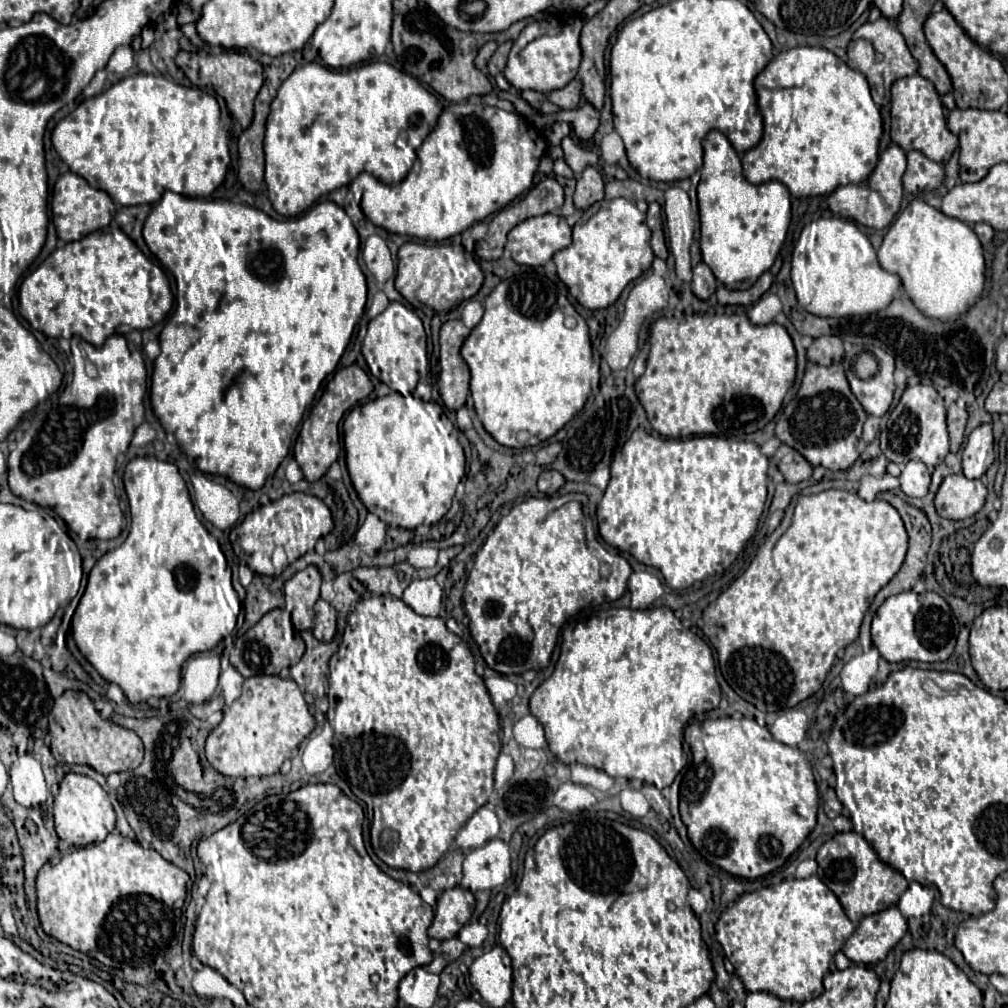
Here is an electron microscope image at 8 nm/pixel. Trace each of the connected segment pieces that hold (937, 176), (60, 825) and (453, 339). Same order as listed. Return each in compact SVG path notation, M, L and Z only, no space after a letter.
M909 151L907 153L907 171L903 175L905 191L913 195L931 193L939 189L945 181L945 169L943 165L927 159L921 151Z
M67 773L59 785L59 793L55 797L55 831L61 841L68 845L91 845L103 841L111 831L115 831L115 811L109 801L109 795L101 789L101 785L85 775Z
M447 321L441 327L441 355L439 355L439 393L444 406L457 411L465 405L469 395L469 367L461 357L461 345L467 339L469 329L459 321Z

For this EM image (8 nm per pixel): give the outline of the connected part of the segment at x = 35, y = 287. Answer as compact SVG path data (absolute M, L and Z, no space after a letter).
M115 227L115 229L101 229L101 231L95 231L95 233L91 233L91 235L83 237L83 239L79 239L79 241L73 241L73 243L67 243L65 247L61 247L61 249L55 249L33 273L29 273L29 275L23 279L23 283L21 283L21 287L19 287L19 313L21 313L23 319L29 321L29 325L31 325L33 329L39 329L39 331L45 333L47 337L65 337L65 339L71 339L73 335L79 335L79 337L83 337L87 343L91 343L91 345L95 345L95 347L101 347L101 345L105 343L105 339L111 337L111 335L127 335L127 333L131 333L131 331L135 331L135 329L141 329L141 331L143 331L143 329L153 327L155 323L159 323L159 321L163 321L163 319L167 317L167 313L171 311L171 305L173 305L173 295L171 295L169 283L167 283L165 271L159 269L159 267L155 267L155 265L141 253L141 249L139 249L121 229L117 229L117 227Z

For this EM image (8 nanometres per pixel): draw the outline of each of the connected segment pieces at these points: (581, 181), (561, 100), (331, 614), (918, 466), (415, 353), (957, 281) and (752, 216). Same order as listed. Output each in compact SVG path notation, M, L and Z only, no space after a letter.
M585 167L581 177L577 179L577 189L575 189L575 207L585 211L589 209L595 201L601 201L605 197L603 191L603 179L601 173L595 167Z
M575 77L563 89L551 91L549 99L551 99L551 103L559 105L561 109L575 109L575 107L579 107L579 101L581 101L581 89L583 89L583 85L579 83L579 77Z
M319 599L315 603L315 629L313 629L315 639L331 641L333 635L335 635L335 629L337 629L337 625L335 625L335 609L333 609L333 605Z
M909 461L901 475L901 491L909 497L923 497L929 491L929 483L931 483L931 473L929 469L921 463L921 461Z
M393 301L381 315L373 317L363 339L363 357L373 377L403 397L413 395L415 385L426 379L429 373L427 335L417 313L411 307Z
M921 199L911 201L911 205L899 213L885 235L877 257L885 271L901 277L903 289L911 295L915 307L929 319L959 319L985 289L983 247L973 229L959 219L945 217Z
M721 131L707 133L703 151L701 181L697 187L702 260L727 289L749 289L771 269L781 251L791 221L791 195L779 181L751 185L743 177L739 155Z

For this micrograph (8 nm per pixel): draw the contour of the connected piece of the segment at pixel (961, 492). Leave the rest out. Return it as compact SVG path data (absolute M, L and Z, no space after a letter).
M947 475L935 495L935 509L945 519L967 519L983 507L985 495L987 489L979 479Z

